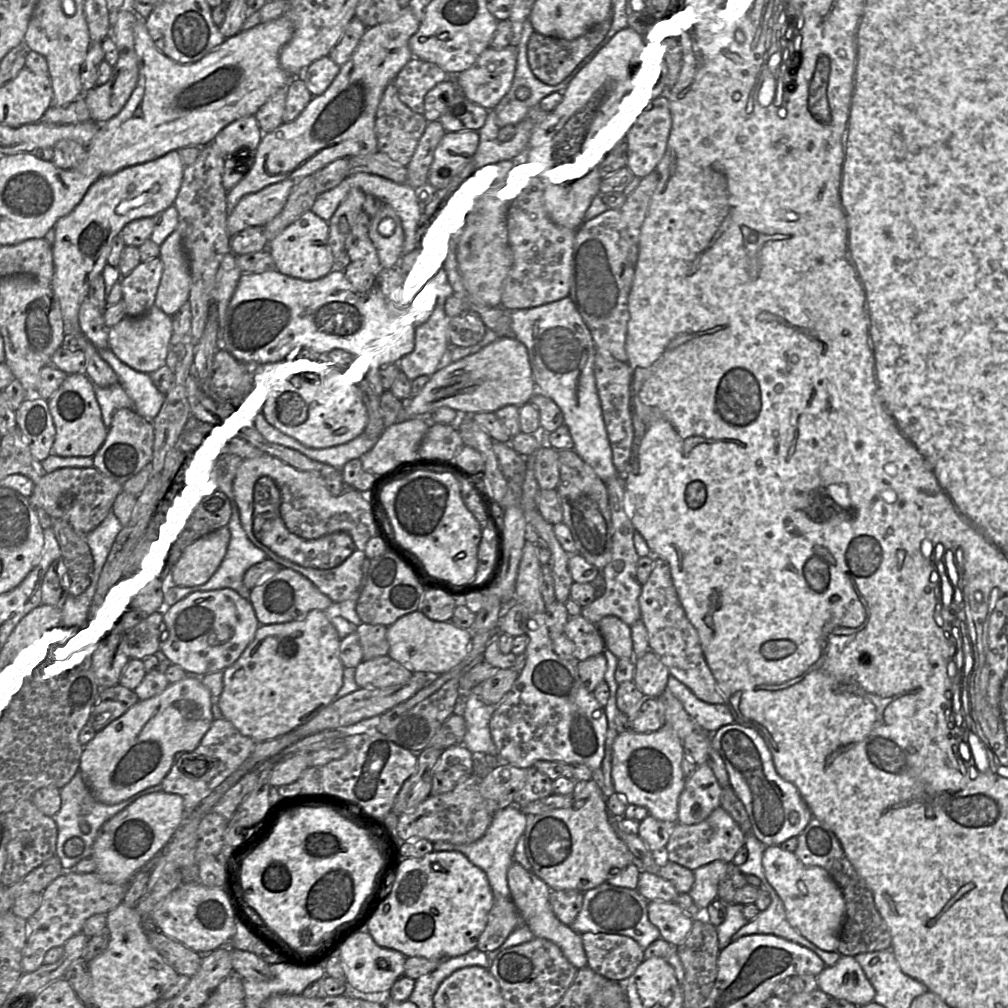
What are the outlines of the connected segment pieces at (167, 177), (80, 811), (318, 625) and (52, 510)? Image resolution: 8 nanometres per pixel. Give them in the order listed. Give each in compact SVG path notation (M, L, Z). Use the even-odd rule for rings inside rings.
M179 151L124 168L94 182L81 202L55 224L52 244L54 276L51 289L56 296L66 335L74 336L86 357L86 375L94 385L109 387L119 382L118 375L101 358L98 349L83 333L79 323L81 303L88 297L92 281L103 273L108 264L114 238L134 220L155 215L174 205L183 179L184 164Z
M80 772L76 773L67 784L60 788L60 809L52 816L57 825L56 855L61 861L63 871L71 869L80 860L91 856L92 846L96 839L97 832L106 821L139 797L159 791L162 791L161 784L146 788L117 804L107 805L94 798L82 774ZM80 822L87 822L87 824L89 824L90 831L88 833L82 832Z
M317 609L310 611L303 619L297 619L285 623L260 625L256 631L254 639L246 647L240 657L223 671L223 690L220 696L214 699L219 705L223 718L231 722L243 736L251 738L256 743L273 740L309 722L321 710L335 700L336 694L343 685L345 667L339 658L340 642L341 639L336 628L328 619L328 613Z
M61 468L47 473L35 484L30 503L41 508L53 519L62 519L76 530L86 534L97 528L113 512L113 505L124 491L123 484L117 482L96 468Z

